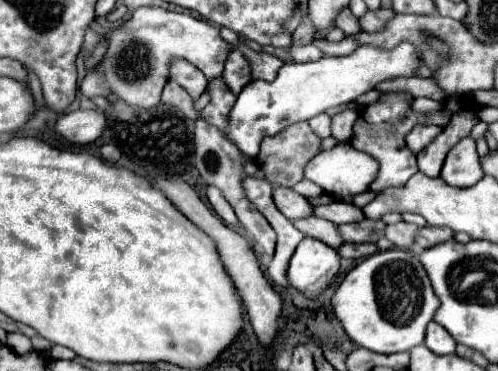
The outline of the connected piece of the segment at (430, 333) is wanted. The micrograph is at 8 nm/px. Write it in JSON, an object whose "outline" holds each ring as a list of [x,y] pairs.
{"outline":[[[430,321],[426,331],[426,347],[436,355],[450,355],[456,349],[456,341],[444,327],[440,327],[436,321]]]}

